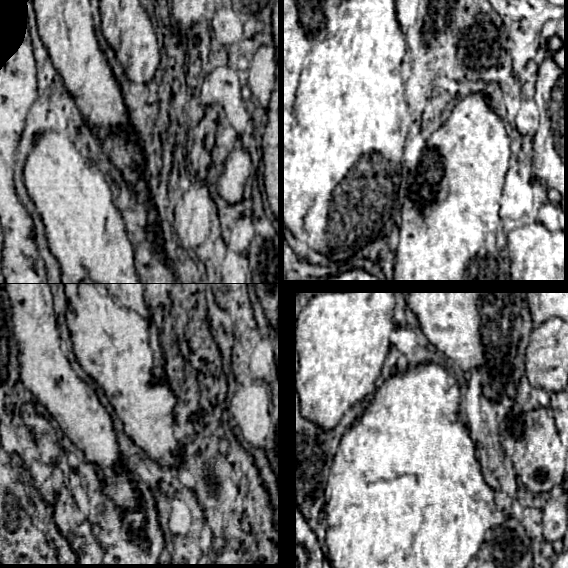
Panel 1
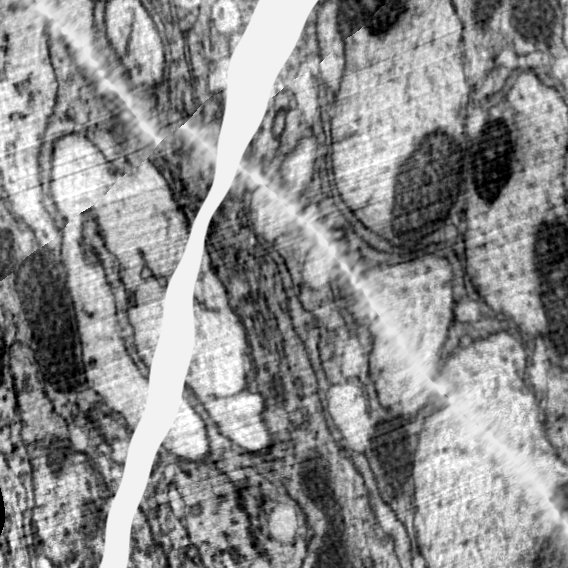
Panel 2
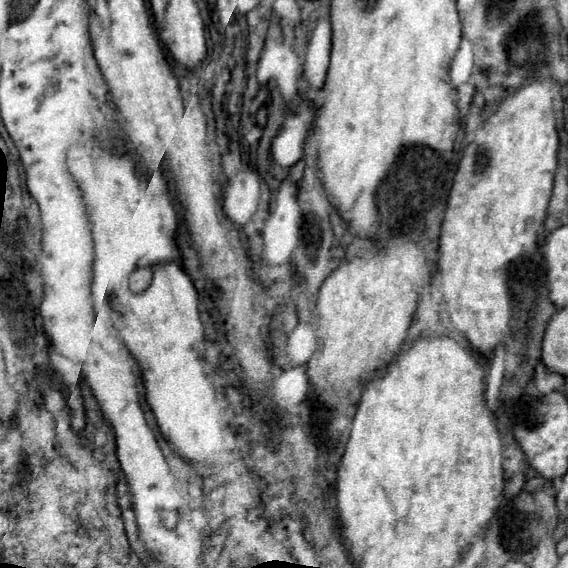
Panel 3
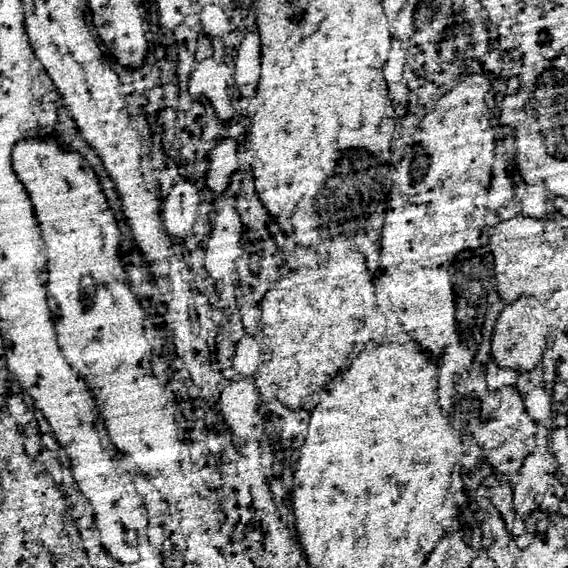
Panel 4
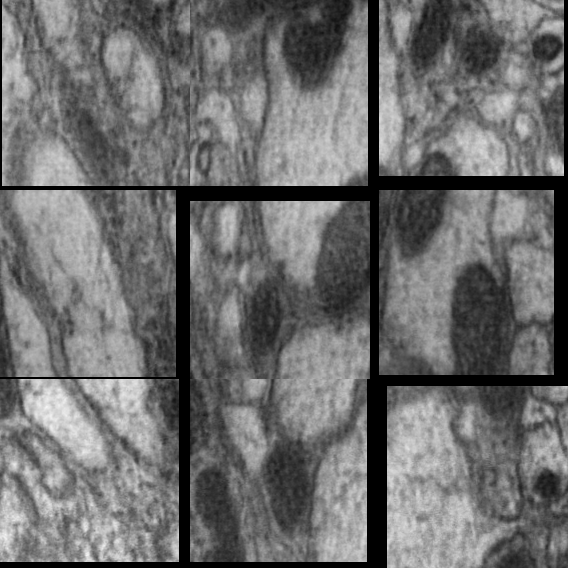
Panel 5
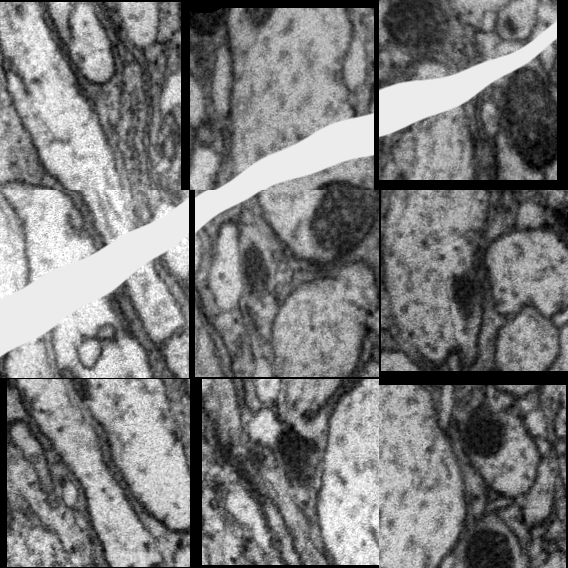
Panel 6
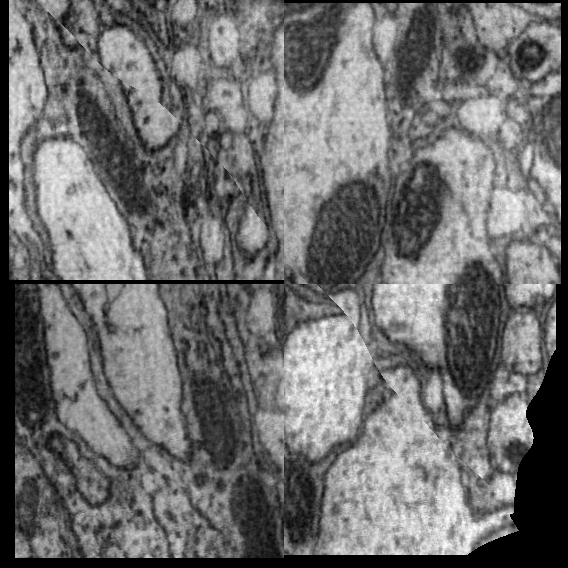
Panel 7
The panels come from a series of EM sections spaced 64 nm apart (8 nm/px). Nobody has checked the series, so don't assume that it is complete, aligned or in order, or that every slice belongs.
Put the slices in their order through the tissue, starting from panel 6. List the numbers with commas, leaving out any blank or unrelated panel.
6, 3, 4, 1, 2, 5, 7

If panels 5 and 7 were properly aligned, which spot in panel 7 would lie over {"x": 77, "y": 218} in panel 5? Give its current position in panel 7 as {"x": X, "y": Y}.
{"x": 109, "y": 225}

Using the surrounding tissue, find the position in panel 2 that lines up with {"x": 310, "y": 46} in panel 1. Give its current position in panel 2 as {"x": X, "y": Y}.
{"x": 374, "y": 29}

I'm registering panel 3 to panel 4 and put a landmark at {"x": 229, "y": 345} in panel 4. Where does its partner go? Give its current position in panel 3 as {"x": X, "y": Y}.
{"x": 280, "y": 335}

